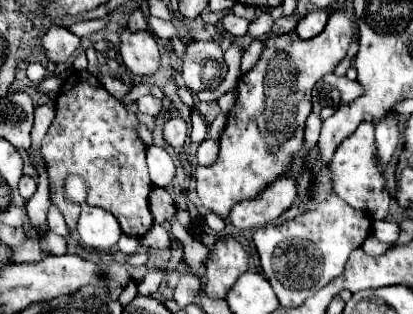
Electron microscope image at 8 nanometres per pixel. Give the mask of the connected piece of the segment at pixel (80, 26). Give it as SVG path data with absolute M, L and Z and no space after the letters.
M94 19L94 21L76 21L76 23L68 25L66 29L68 29L70 33L78 35L78 37L86 37L86 35L90 37L94 31L102 29L106 23L108 23L108 19Z

